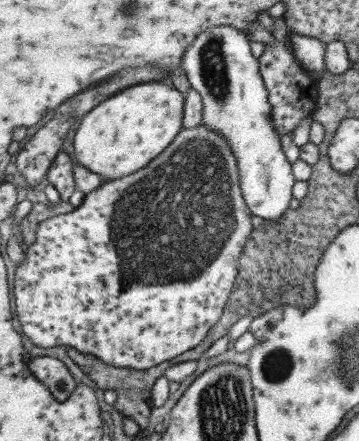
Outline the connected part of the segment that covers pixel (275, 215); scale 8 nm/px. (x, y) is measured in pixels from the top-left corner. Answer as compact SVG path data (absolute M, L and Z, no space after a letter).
M230 25L210 27L189 46L183 64L192 88L198 91L204 103L202 123L222 133L237 153L241 184L252 215L281 223L291 209L297 179L272 120L269 90L260 70L260 58L251 53L248 34Z

